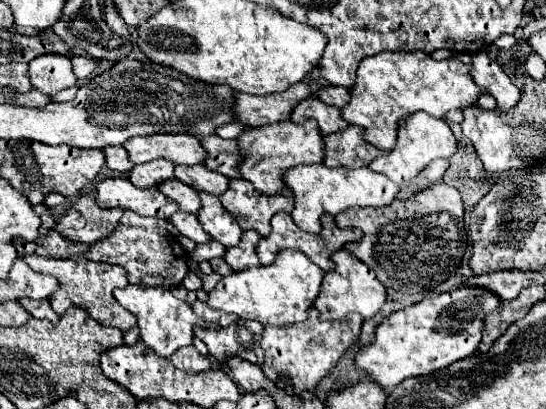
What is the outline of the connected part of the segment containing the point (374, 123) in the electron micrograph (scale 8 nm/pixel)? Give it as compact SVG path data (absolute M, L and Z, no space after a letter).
M415 51L415 53L377 53L373 57L365 57L359 63L357 69L357 81L355 85L349 89L351 93L351 101L341 109L343 119L349 125L357 125L365 129L365 141L375 145L377 149L383 151L391 151L395 147L397 141L397 121L401 121L403 117L415 113L415 111L425 111L433 117L445 117L445 113L449 109L465 109L469 105L477 103L477 97L483 93L475 81L469 75L469 65L461 63L459 59L451 57L451 59L443 59L443 61L435 61L431 55L423 53L423 51Z

